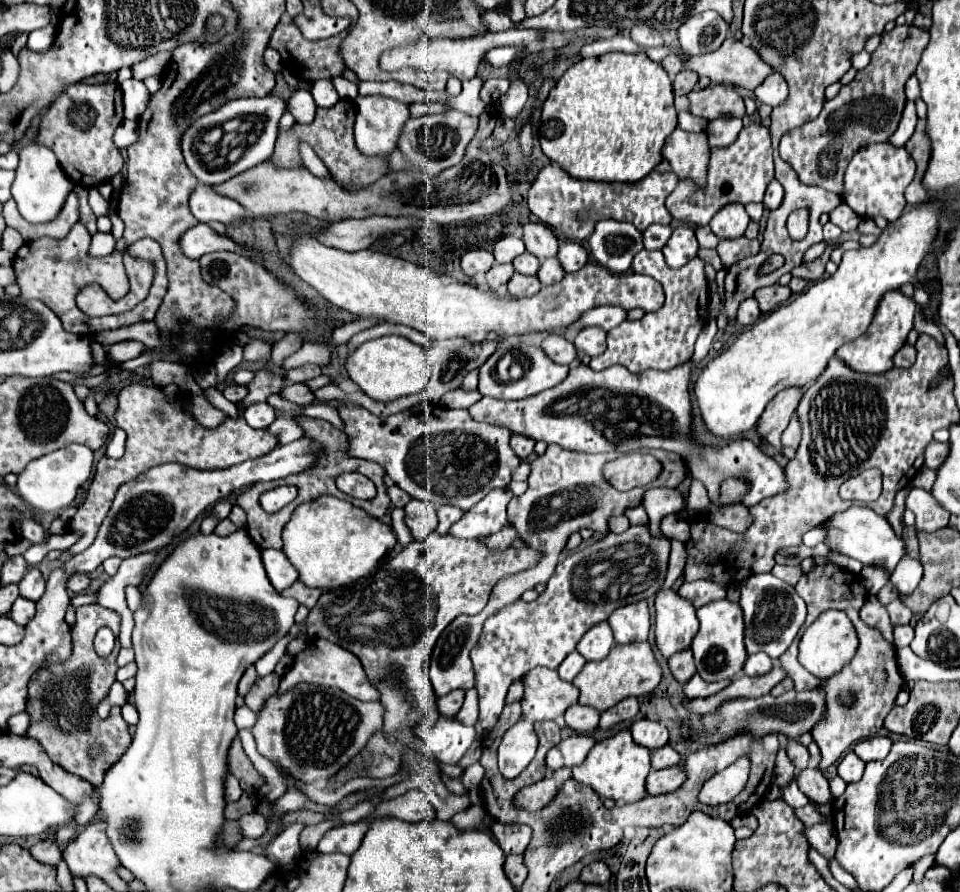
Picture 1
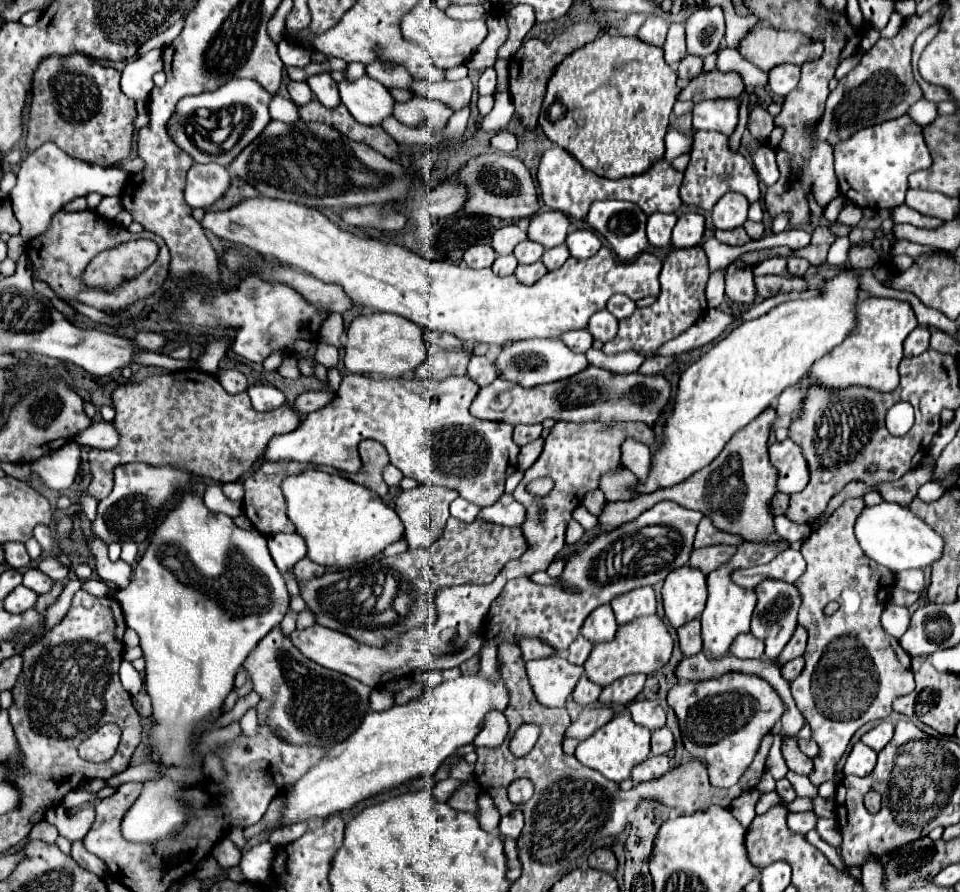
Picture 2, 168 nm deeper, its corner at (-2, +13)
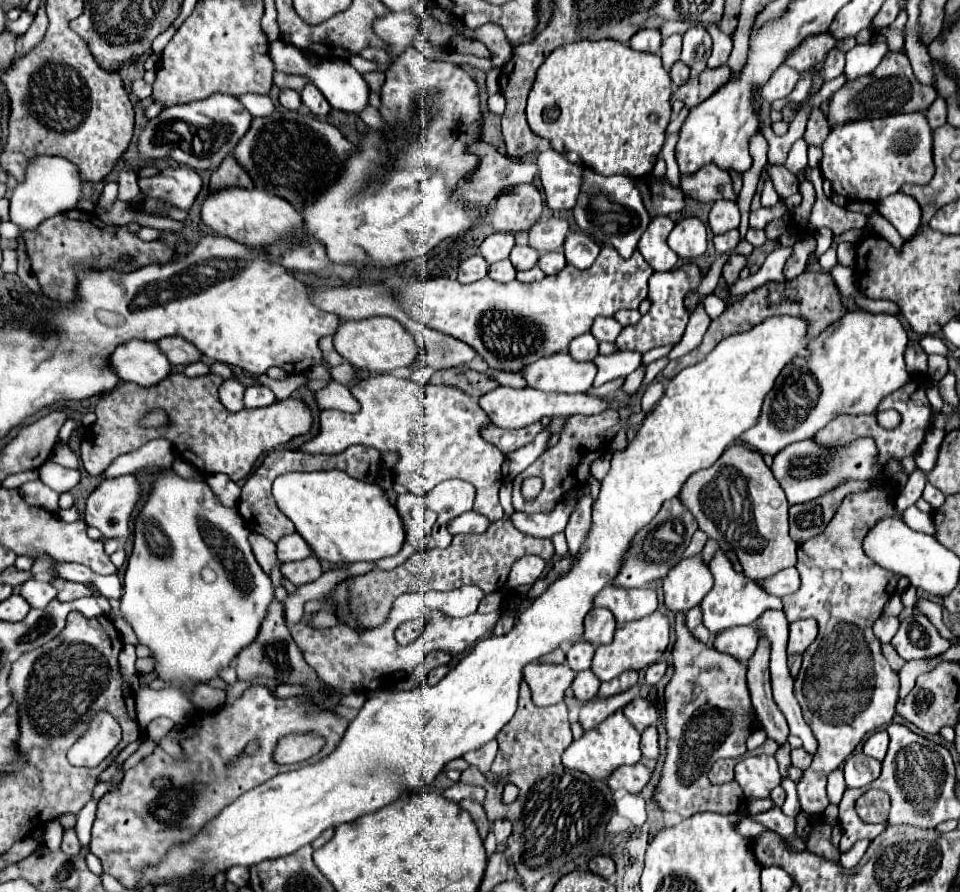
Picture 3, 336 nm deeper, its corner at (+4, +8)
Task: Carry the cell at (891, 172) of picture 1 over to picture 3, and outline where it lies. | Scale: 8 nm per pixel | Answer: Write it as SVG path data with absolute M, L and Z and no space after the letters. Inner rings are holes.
M923 113L891 115L891 117L883 117L883 119L867 119L867 121L851 121L851 123L845 123L845 125L839 125L839 127L833 127L833 129L831 129L831 133L829 133L827 141L823 143L823 159L821 159L821 165L819 165L819 167L821 167L823 177L831 181L831 187L833 187L833 191L835 191L837 195L845 197L847 201L851 201L851 199L855 197L857 201L877 203L877 201L881 201L881 199L885 199L885 197L889 197L889 195L897 193L897 191L901 189L901 185L903 185L903 183L919 183L919 185L925 185L925 183L929 183L929 181L931 181L931 177L933 177L933 173L935 173L935 167L933 167L933 155L931 155L931 143L933 143L931 133L933 133L933 131L931 131L931 127L927 125L927 119L925 119L925 115L923 115Z

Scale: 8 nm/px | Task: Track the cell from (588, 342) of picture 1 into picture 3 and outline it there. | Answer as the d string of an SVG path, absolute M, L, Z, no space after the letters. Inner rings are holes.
M597 317L591 327L591 335L597 341L615 341L623 327L613 317Z

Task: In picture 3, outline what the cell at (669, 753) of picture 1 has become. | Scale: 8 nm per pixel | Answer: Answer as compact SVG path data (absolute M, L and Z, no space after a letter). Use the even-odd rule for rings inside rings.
M651 725L641 733L641 753L647 759L659 757L659 741L657 741L657 727Z

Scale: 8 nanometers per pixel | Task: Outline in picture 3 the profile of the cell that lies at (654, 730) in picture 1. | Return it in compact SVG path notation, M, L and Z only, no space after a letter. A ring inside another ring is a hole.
M639 697L639 699L633 699L629 705L623 707L623 713L625 717L635 725L635 729L641 733L645 731L649 725L653 725L657 721L657 711L655 707L651 705L651 701Z

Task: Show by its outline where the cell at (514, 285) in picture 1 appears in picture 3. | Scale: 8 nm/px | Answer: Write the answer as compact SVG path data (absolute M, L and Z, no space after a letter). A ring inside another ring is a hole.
M533 267L533 269L527 269L527 271L517 271L517 281L521 283L533 283L533 281L539 281L543 279L543 271L539 267Z

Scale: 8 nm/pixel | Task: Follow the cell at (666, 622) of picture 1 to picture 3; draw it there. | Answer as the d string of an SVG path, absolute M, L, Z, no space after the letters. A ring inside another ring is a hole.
M701 555L691 559L681 559L671 573L663 579L665 607L673 613L687 613L697 607L701 599L713 587L713 577L709 567L701 561Z

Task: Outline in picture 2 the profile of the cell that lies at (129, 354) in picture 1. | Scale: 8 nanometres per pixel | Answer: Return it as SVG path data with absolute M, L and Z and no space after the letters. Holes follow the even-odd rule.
M139 332L135 336L137 344L141 344L141 348L151 350L151 352L159 352L165 346L165 336L163 334L155 334L155 332Z

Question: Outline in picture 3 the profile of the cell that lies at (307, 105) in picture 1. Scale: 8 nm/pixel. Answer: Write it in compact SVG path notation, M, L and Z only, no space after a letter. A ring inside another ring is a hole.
M283 89L281 95L279 95L279 101L285 109L299 109L301 107L301 97L293 89Z

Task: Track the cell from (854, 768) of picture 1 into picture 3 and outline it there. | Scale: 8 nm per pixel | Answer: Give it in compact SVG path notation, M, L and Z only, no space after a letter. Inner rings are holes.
M853 753L845 761L843 771L845 771L847 787L863 787L863 785L867 785L867 783L871 783L873 779L879 777L881 763L863 755L863 753Z

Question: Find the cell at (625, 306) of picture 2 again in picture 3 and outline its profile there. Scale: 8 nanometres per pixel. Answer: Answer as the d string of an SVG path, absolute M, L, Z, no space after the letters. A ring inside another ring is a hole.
M619 311L619 313L615 313L613 319L619 321L621 325L631 325L631 323L637 323L639 317L641 317L639 311Z

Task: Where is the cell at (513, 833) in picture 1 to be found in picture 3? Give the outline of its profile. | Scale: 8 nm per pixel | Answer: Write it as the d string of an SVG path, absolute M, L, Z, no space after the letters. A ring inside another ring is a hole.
M501 819L501 821L495 821L495 823L493 823L493 833L495 833L495 839L497 839L497 843L499 843L499 845L507 841L507 837L511 835L511 831L513 831L511 821Z

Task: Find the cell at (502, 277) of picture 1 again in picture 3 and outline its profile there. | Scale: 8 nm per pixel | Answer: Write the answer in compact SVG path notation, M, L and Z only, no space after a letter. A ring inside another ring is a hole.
M503 259L503 261L499 261L499 263L493 263L491 267L489 267L489 277L491 279L495 279L495 281L499 281L499 283L509 283L509 281L513 281L515 279L515 267L511 265L511 261L509 259Z

